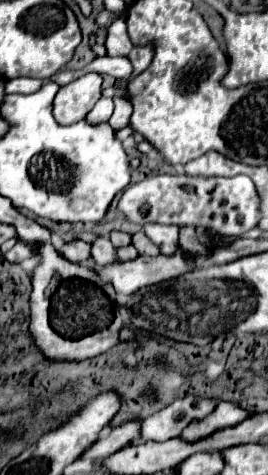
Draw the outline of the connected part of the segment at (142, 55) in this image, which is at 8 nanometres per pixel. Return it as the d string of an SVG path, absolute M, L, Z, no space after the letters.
M142 46L142 48L134 48L134 50L128 54L128 58L132 60L132 66L134 66L134 70L132 70L132 74L130 74L128 82L130 82L130 80L134 80L138 74L142 74L142 72L144 72L144 70L150 66L152 56L154 56L154 46Z

